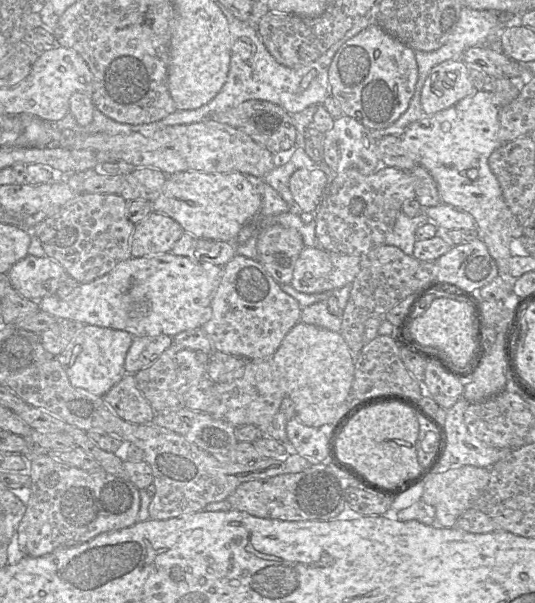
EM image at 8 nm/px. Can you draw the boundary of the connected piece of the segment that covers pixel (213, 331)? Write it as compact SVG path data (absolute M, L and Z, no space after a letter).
M236 254L225 264L211 301L211 318L201 327L212 343L212 350L246 360L270 359L286 334L300 322L302 310L280 285L257 259Z

